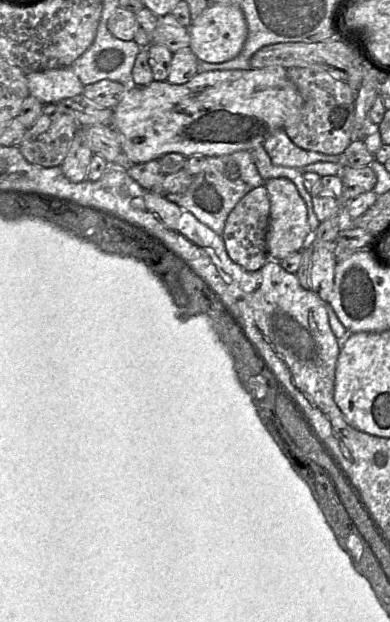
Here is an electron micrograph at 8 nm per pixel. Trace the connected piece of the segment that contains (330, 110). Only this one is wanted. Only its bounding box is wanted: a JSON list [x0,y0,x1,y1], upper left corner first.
[285,69,357,155]

